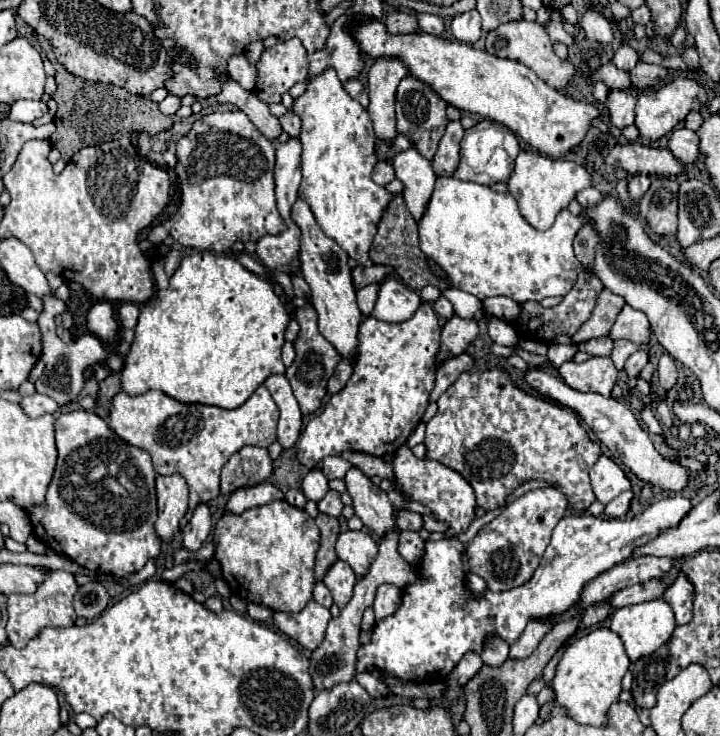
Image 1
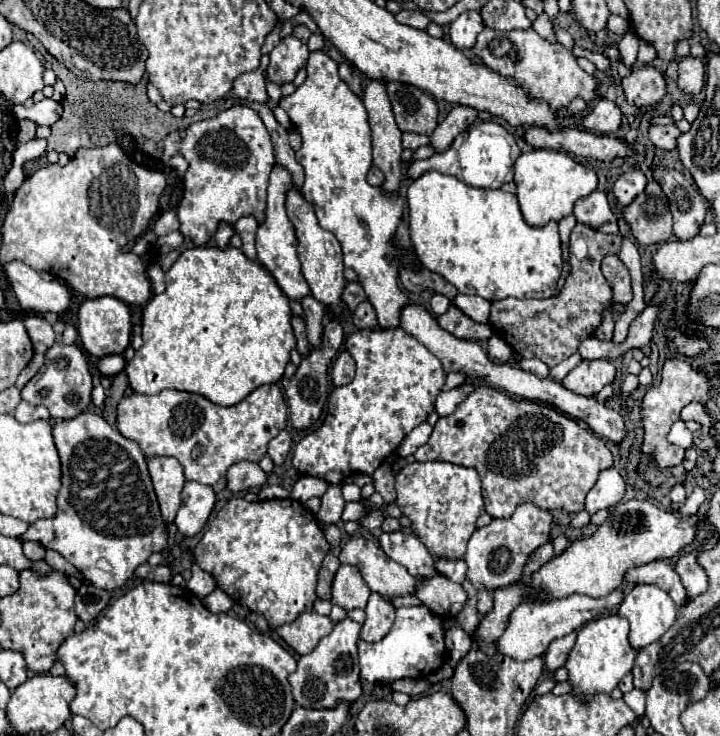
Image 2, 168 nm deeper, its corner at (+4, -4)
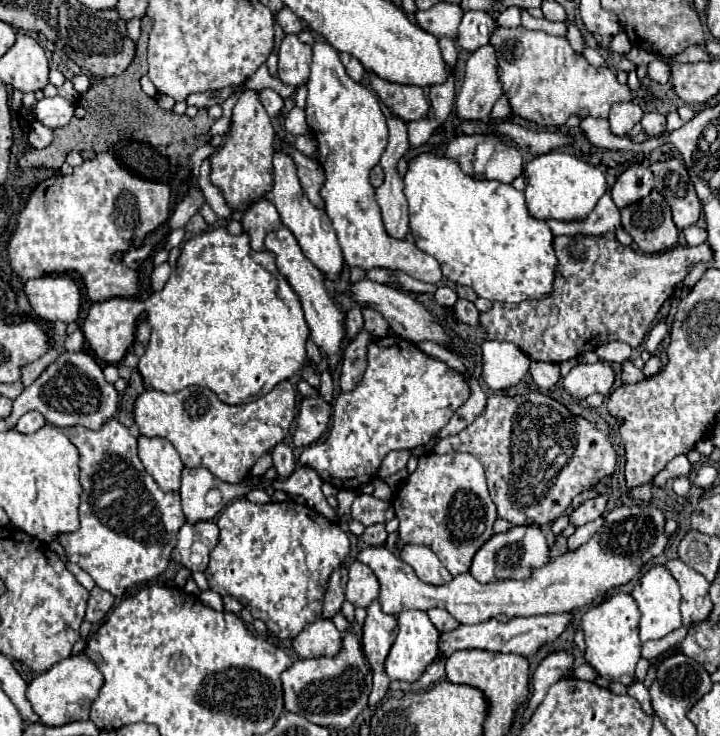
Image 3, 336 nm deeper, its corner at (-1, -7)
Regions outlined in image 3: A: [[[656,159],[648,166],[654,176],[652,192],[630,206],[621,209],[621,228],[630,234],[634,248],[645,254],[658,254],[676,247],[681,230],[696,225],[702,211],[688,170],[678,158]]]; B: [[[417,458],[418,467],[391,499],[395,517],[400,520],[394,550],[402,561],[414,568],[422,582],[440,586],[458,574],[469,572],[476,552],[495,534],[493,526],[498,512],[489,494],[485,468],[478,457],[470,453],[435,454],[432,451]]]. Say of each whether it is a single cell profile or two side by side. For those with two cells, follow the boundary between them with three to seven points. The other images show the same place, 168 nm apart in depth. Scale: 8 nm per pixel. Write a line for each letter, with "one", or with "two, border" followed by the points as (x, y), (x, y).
A: two, border (654, 189), (667, 202), (673, 223), (679, 231)
B: two, border (398, 552), (408, 544), (425, 545), (453, 576)

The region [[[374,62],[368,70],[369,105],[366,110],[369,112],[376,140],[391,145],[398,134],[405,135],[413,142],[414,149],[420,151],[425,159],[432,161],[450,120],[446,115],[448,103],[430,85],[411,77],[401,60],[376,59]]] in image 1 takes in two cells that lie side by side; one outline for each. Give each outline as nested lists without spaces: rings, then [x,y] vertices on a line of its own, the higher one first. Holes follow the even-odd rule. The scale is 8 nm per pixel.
[[[376,59],[368,70],[368,97],[370,122],[376,140],[391,145],[398,137],[396,128],[396,91],[398,83],[410,73],[401,60]]]
[[[408,76],[403,77],[398,83],[395,102],[398,134],[409,137],[414,144],[414,149],[420,151],[421,155],[429,161],[434,159],[435,149],[438,148],[439,140],[449,123],[450,119],[446,115],[447,107],[448,103],[441,99],[441,96],[430,85],[419,79]]]

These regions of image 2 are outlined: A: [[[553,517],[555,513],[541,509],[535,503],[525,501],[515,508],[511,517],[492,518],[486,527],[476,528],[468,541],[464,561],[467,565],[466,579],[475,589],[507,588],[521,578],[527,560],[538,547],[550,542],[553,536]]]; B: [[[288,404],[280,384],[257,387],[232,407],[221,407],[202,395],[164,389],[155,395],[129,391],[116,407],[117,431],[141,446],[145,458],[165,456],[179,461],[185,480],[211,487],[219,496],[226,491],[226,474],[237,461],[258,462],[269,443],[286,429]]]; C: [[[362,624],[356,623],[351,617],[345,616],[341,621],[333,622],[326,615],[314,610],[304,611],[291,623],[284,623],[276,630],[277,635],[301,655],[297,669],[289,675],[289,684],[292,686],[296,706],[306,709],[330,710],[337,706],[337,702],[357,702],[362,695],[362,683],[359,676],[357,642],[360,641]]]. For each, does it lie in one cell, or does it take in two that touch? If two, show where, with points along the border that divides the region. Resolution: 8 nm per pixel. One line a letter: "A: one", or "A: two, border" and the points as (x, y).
A: one
B: one
C: two, border (334, 622), (332, 629), (311, 650), (301, 656)

